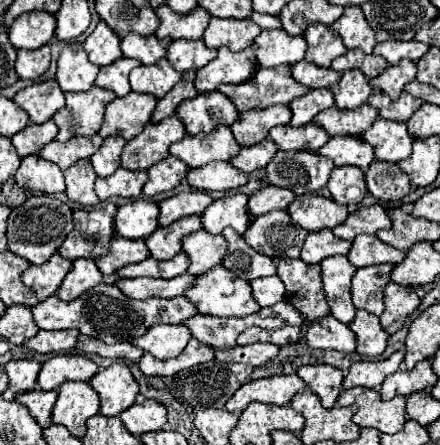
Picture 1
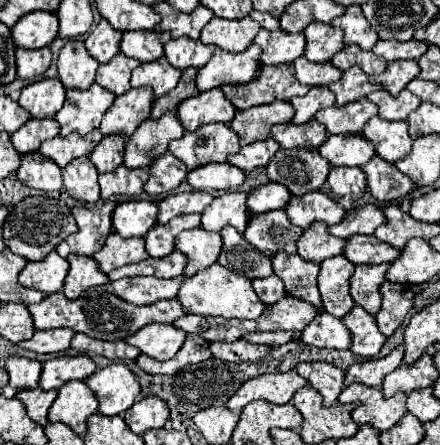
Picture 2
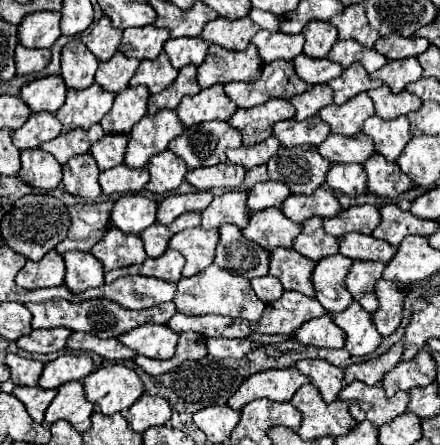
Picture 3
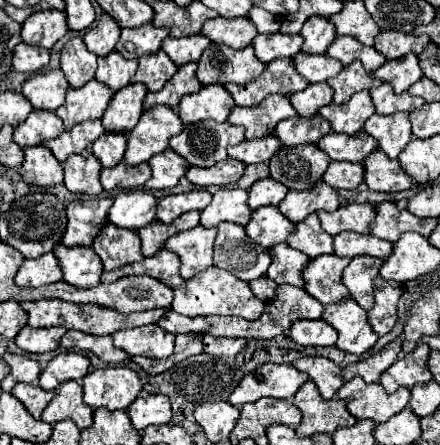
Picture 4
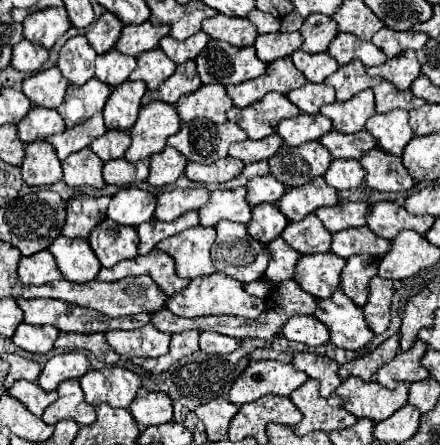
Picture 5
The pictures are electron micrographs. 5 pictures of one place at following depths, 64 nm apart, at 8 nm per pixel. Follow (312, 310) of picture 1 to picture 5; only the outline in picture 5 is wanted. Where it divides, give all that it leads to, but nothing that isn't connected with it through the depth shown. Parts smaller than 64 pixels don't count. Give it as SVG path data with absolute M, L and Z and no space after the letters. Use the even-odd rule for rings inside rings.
M276 238L276 240L268 242L266 248L268 248L268 256L270 256L266 276L274 284L278 284L280 280L290 280L300 254L294 248L290 248L282 238Z

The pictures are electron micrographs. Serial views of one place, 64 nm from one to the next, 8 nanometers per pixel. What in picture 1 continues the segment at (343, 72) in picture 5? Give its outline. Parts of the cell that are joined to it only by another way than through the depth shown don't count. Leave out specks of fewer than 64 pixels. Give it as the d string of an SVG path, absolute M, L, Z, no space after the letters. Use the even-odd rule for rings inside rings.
M348 70L342 74L340 82L330 86L336 98L338 108L358 108L368 100L368 96L374 92L366 80L366 76L360 70Z

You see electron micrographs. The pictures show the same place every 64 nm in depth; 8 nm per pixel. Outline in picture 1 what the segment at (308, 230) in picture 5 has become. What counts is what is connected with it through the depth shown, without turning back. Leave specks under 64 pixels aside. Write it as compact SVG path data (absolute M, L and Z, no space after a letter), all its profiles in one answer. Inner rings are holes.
M324 228L320 232L310 232L302 244L302 252L300 252L300 258L304 262L310 262L310 264L318 264L322 262L324 258L328 256L336 256L336 254L346 254L348 248L350 248L350 240L342 240L342 238L336 238L332 234L332 230Z

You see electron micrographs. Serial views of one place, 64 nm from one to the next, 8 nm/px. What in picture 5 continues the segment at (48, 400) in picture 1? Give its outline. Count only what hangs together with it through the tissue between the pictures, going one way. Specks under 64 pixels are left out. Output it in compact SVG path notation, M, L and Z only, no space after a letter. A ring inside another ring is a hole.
M18 380L10 390L10 396L14 396L16 400L20 400L34 416L42 416L44 410L56 400L56 392L46 392L42 390L38 384L34 382L26 382L26 380Z

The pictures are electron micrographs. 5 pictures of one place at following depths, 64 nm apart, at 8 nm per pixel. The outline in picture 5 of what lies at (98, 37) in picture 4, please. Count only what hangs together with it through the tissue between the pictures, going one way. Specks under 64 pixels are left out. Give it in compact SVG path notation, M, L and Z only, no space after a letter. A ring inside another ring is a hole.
M104 12L96 22L94 26L88 30L86 38L90 40L90 44L94 46L94 50L98 54L104 54L108 50L114 48L116 40L120 38L120 32L122 32L122 22L118 20L118 16L114 16L112 12Z

